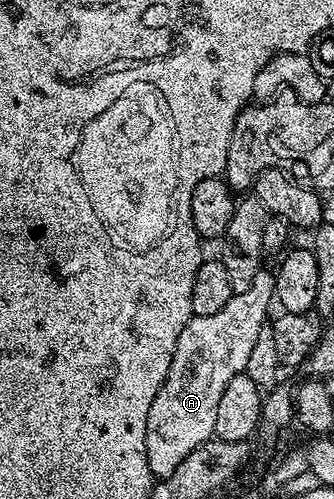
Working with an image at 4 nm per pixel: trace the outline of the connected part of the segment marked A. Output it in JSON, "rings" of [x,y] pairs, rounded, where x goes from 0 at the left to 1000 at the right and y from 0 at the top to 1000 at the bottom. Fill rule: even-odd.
{"rings":[[[784,535],[772,551],[760,551],[760,567],[749,567],[737,583],[698,587],[665,623],[644,631],[575,633],[557,655],[545,655],[509,743],[473,792],[461,792],[461,808],[449,808],[449,832],[437,832],[437,916],[458,958],[521,952],[533,928],[545,928],[569,904],[638,882],[665,784],[677,784],[677,768],[689,768],[701,752],[731,745],[749,701],[772,681],[772,663],[784,663],[805,641],[802,609],[817,609],[823,593],[817,541]]]}

